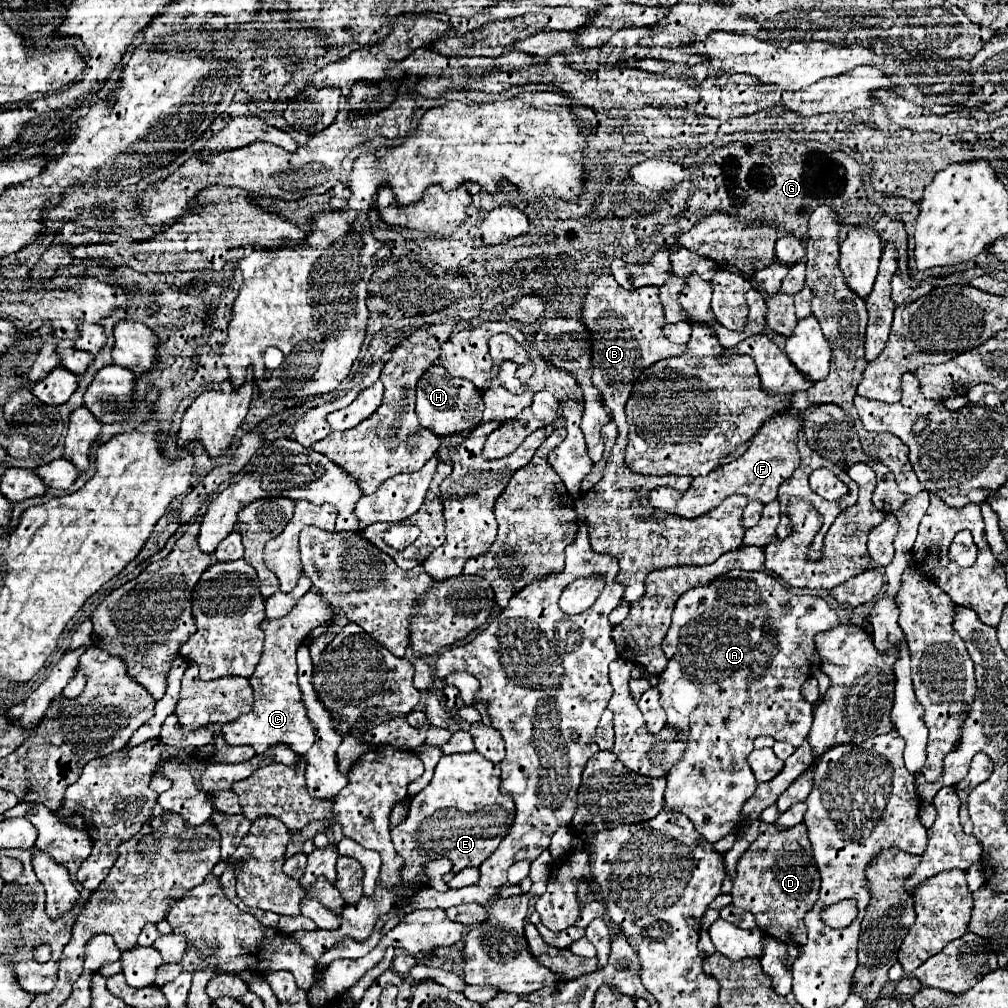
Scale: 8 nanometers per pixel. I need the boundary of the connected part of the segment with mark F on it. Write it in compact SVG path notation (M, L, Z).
M785 410L771 416L759 432L753 436L751 446L733 462L713 470L707 476L693 478L689 490L681 494L671 487L657 487L649 493L649 503L660 512L677 514L683 518L695 518L717 506L723 498L731 494L745 494L747 498L757 498L761 502L771 502L777 498L777 488L797 470L797 434L801 430L801 414L795 410Z

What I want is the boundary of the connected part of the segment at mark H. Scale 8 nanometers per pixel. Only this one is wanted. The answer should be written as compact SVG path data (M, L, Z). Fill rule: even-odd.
M431 366L417 384L417 418L423 428L429 428L437 436L451 436L467 432L479 426L483 414L481 392L463 378L453 378L443 366Z

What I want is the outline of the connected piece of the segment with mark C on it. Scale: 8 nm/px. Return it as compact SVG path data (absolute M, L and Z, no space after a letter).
M309 590L297 606L283 618L263 620L261 628L265 632L265 650L263 656L249 678L255 694L253 710L235 722L223 726L223 736L229 744L251 744L257 754L265 752L269 746L283 742L291 746L295 754L305 754L315 742L315 728L307 718L307 708L303 704L303 696L297 684L297 662L295 650L317 626L325 624L331 616L331 610L321 600L317 590Z

